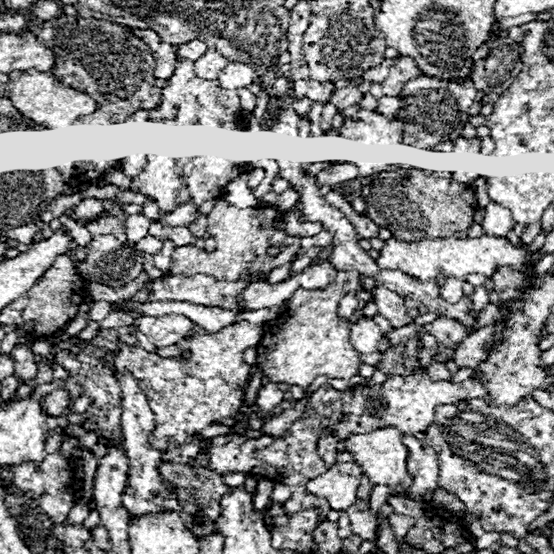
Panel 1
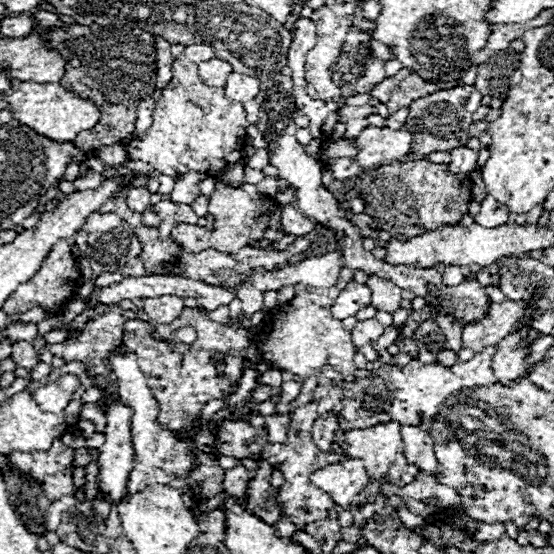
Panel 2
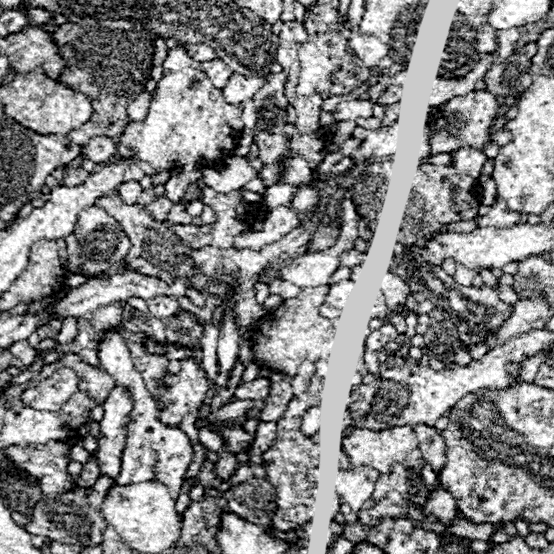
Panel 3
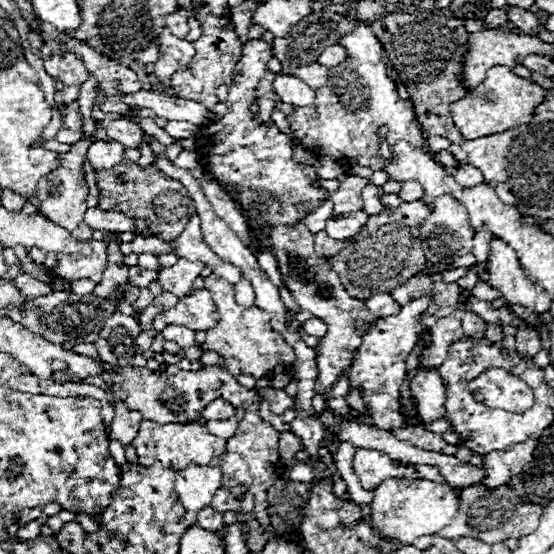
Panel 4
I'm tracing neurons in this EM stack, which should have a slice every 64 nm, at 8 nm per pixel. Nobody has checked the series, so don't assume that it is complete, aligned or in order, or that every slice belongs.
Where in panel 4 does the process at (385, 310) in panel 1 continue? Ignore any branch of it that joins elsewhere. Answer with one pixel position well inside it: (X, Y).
(178, 281)

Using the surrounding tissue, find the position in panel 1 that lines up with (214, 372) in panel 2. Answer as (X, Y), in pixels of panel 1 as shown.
(215, 391)

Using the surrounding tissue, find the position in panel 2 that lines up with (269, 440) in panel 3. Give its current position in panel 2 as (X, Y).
(279, 443)

